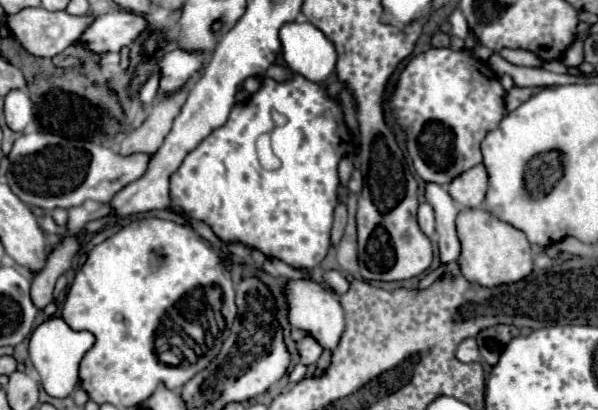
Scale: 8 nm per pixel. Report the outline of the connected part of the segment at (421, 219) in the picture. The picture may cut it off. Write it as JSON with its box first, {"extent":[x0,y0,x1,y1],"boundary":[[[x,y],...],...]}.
{"extent":[418,202,434,238],"boundary":[[[422,202],[418,208],[418,224],[428,238],[434,234],[434,210],[428,202]]]}

